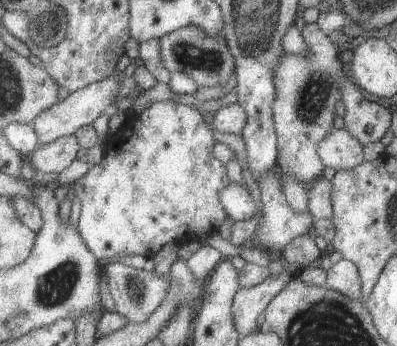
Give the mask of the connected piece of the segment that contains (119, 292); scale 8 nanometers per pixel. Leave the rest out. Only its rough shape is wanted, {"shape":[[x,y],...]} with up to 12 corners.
{"shape":[[120,262],[104,267],[116,311],[143,323],[170,289],[157,277]]}

